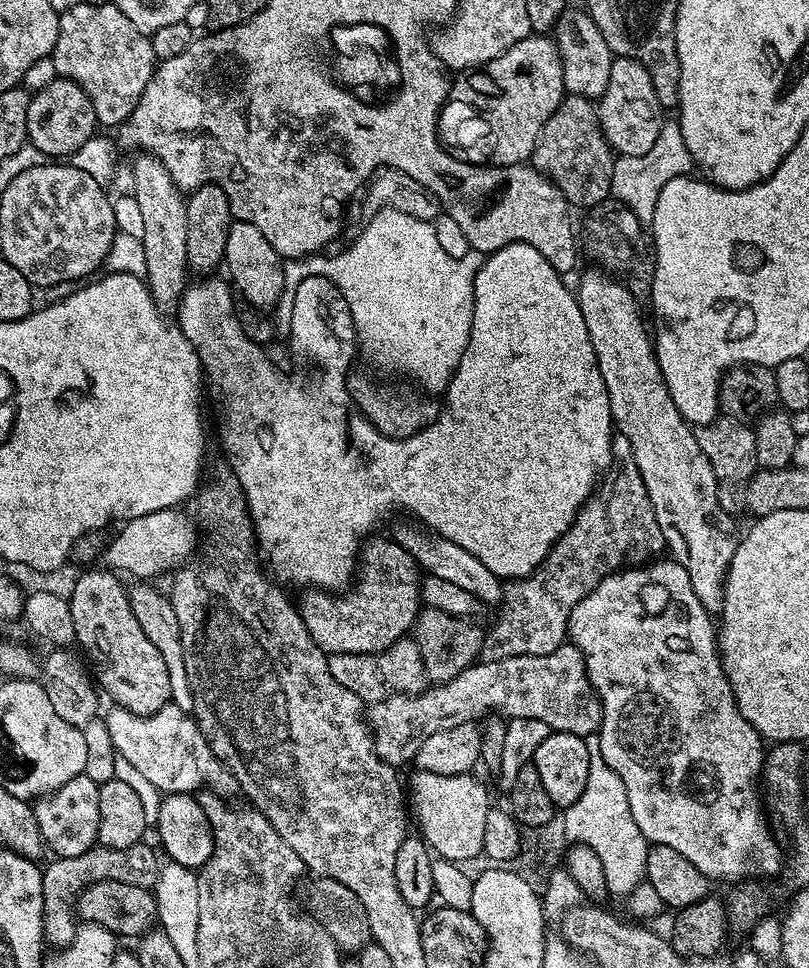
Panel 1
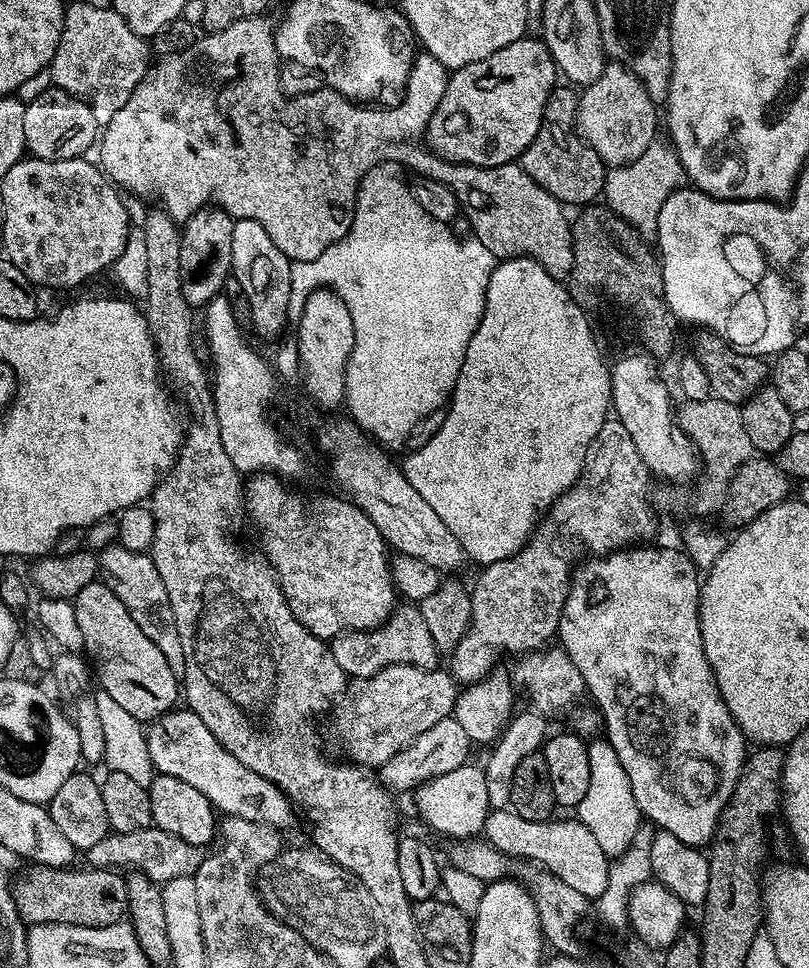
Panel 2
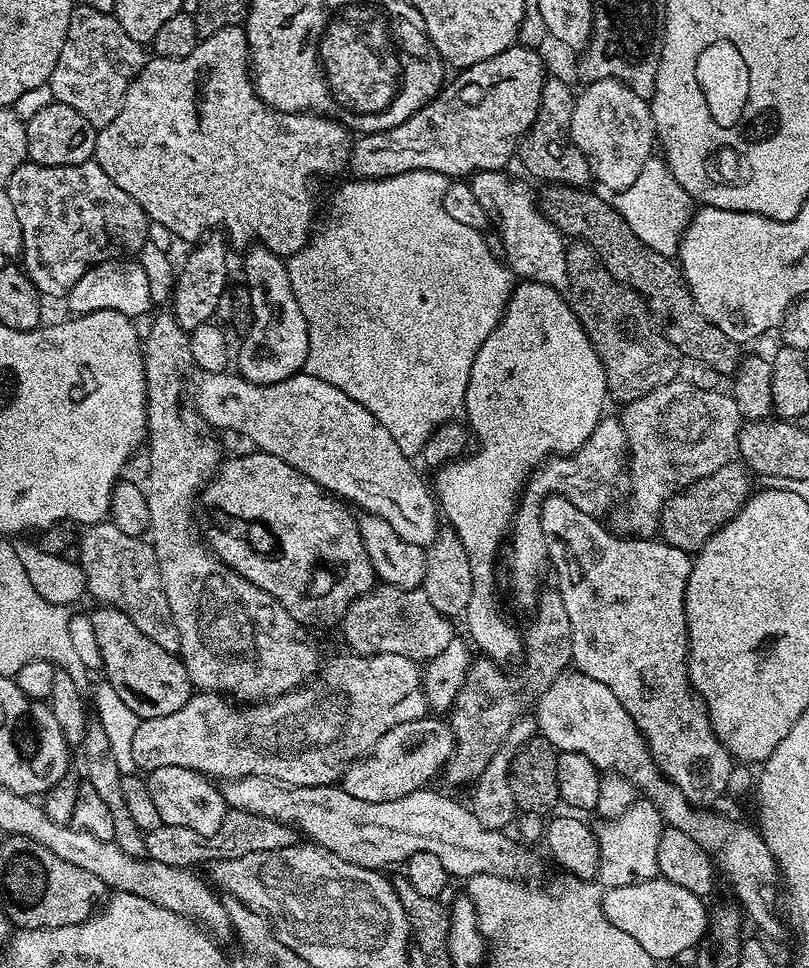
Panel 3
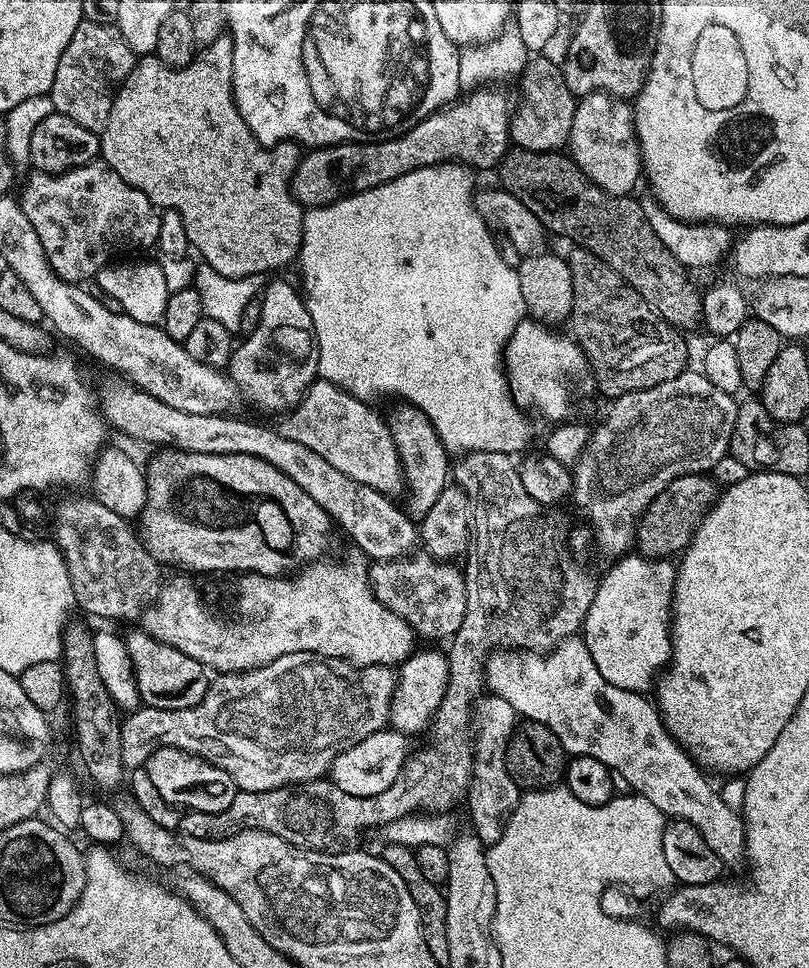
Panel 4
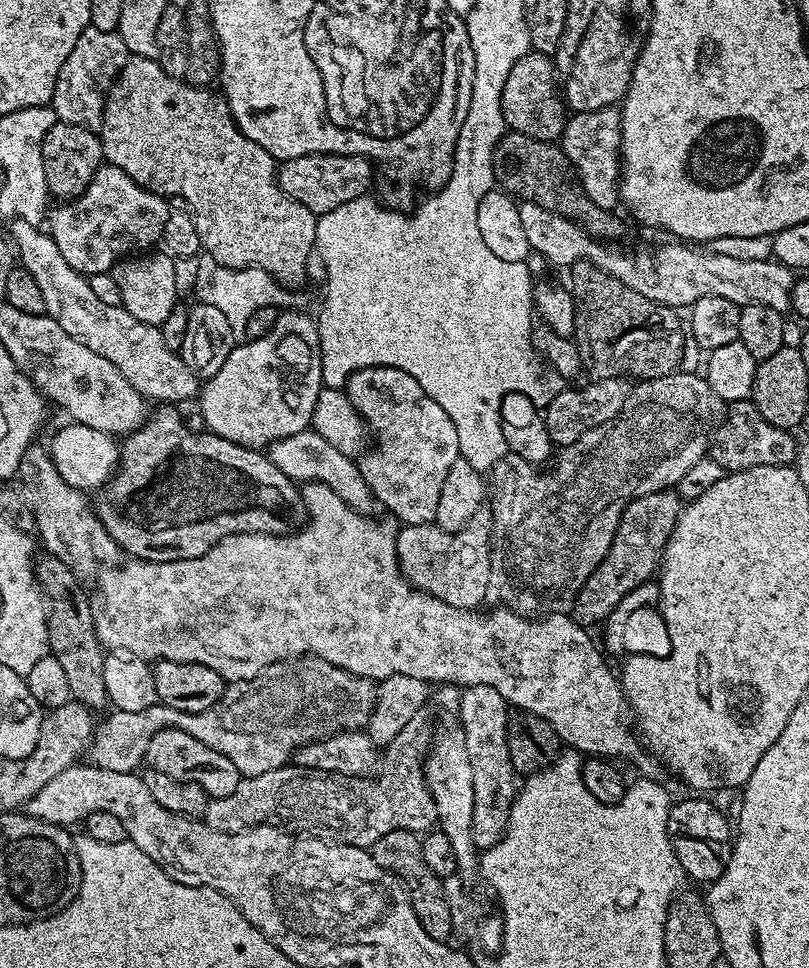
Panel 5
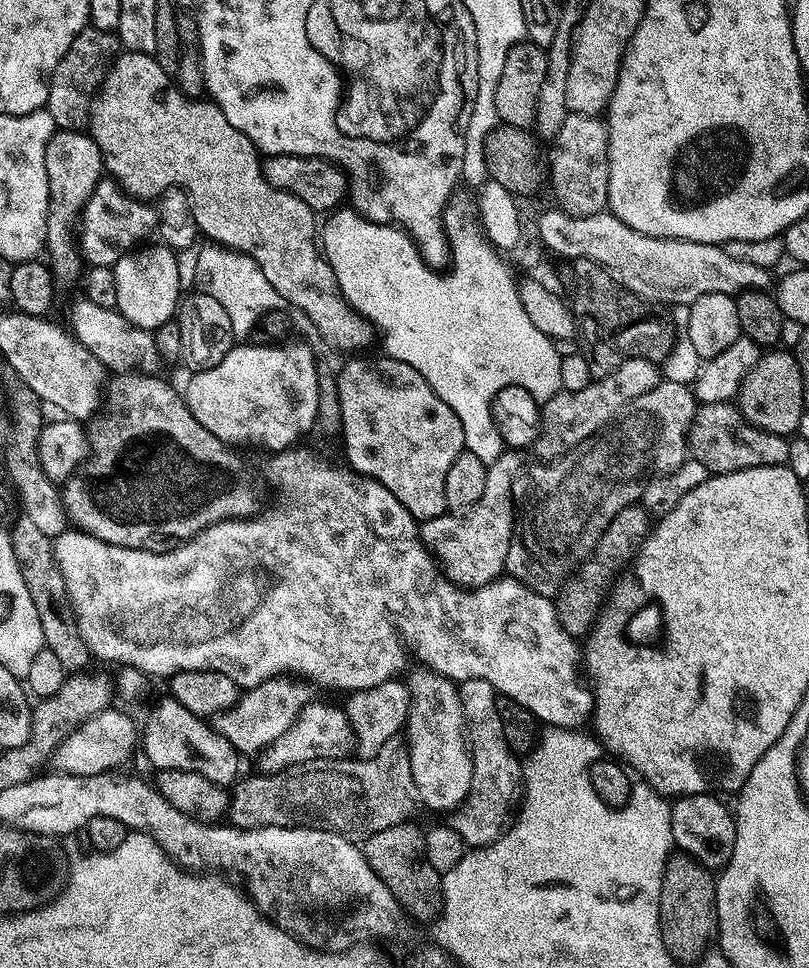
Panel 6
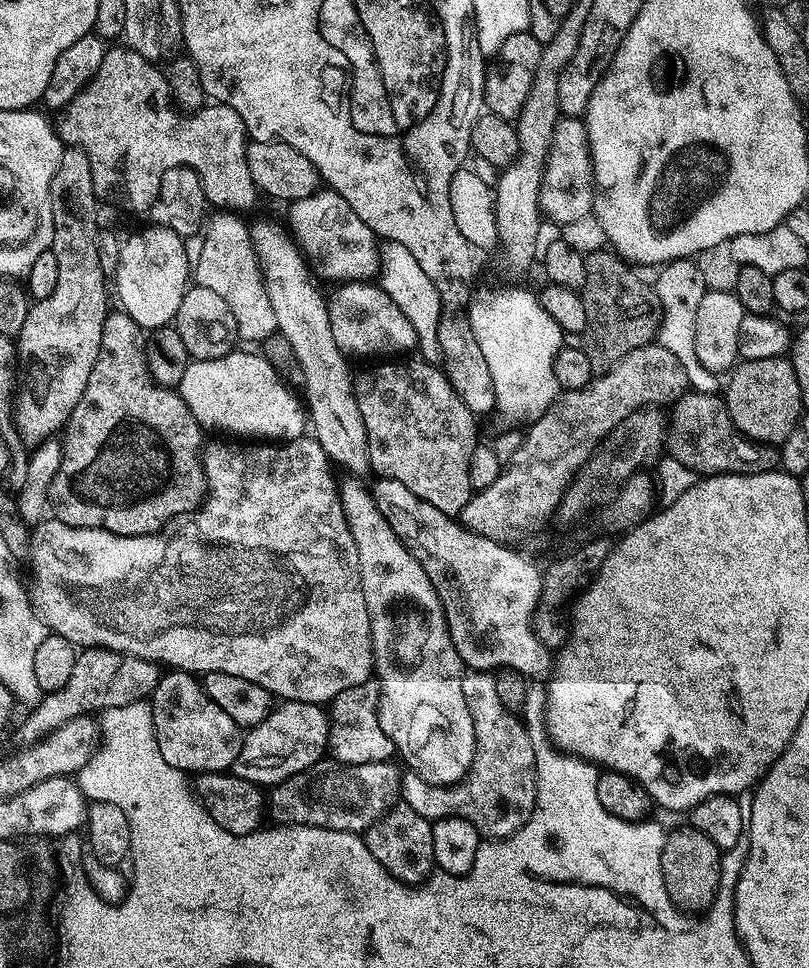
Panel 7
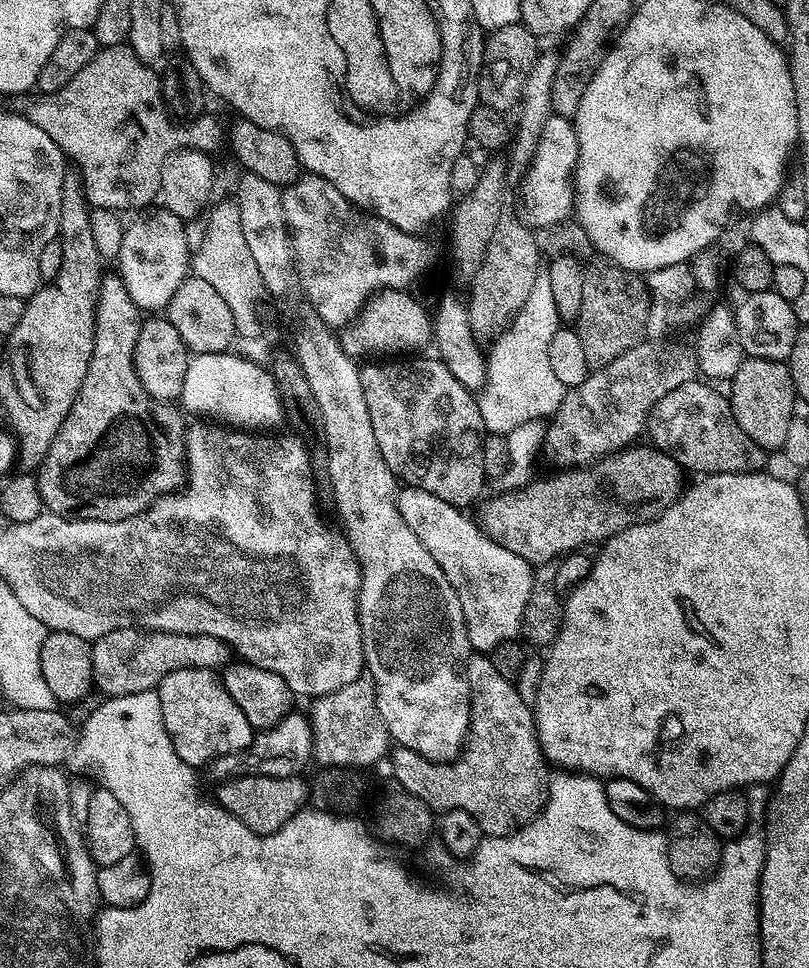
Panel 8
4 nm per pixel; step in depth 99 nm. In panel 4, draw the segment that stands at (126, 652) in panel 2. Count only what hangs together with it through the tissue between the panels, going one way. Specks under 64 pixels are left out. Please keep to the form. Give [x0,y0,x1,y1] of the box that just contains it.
[124,630,210,710]

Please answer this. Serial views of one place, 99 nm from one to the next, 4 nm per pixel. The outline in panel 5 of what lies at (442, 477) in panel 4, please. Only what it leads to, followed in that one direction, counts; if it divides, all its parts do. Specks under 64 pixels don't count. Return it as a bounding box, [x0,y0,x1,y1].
[346,366,461,525]

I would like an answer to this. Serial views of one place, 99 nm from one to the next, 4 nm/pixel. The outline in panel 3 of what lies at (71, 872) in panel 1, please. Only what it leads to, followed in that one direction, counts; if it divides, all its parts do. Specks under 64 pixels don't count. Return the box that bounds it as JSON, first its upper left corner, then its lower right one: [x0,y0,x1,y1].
[144,808,294,869]

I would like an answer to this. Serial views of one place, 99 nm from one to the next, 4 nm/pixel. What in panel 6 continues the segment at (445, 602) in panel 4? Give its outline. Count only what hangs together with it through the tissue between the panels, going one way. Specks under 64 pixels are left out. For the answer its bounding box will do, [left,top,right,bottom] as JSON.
[419,450,517,590]

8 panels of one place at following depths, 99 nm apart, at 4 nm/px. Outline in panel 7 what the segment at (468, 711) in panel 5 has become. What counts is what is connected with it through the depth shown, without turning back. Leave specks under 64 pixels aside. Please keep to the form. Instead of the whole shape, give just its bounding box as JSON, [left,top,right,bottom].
[400,670,536,838]

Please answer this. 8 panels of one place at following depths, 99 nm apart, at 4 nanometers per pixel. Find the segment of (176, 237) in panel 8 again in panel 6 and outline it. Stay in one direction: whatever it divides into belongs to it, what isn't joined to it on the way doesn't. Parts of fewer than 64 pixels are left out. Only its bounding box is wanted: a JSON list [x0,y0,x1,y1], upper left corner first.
[112,242,182,330]

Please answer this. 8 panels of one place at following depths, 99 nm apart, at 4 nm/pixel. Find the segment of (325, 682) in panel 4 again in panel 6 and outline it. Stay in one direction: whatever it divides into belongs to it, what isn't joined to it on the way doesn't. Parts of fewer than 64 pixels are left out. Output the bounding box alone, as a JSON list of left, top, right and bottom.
[51,678,310,776]

